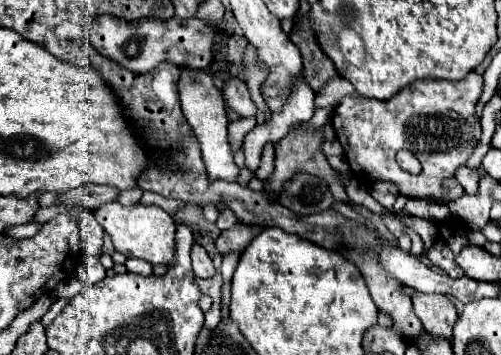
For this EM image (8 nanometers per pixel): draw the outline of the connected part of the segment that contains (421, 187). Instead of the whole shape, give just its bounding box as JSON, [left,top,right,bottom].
[332,71,482,199]

